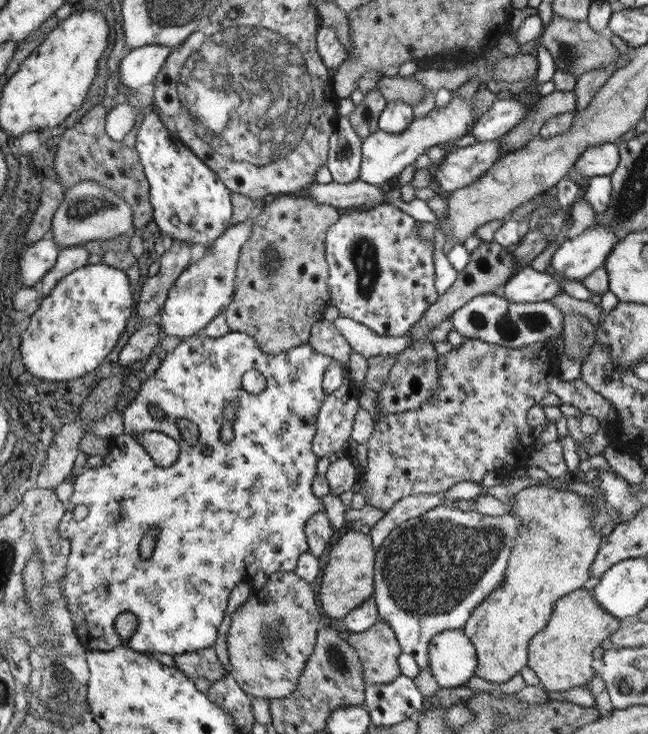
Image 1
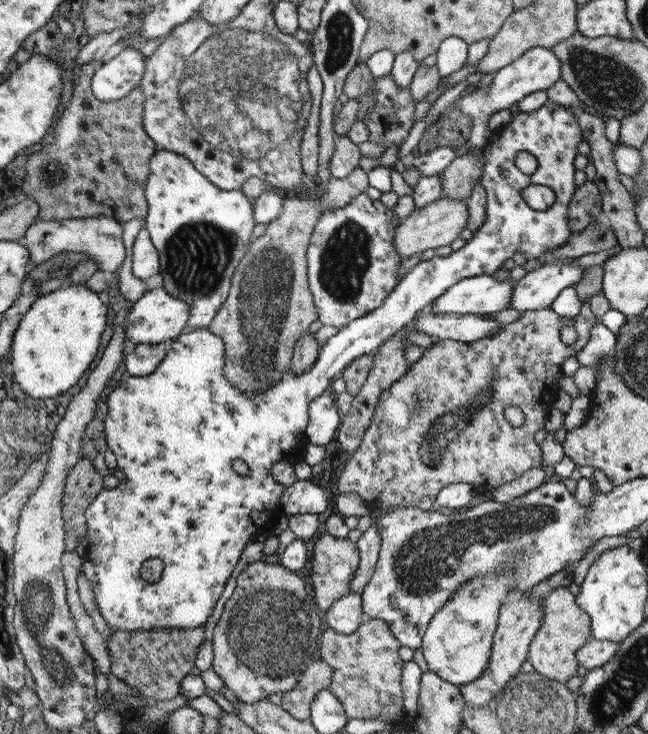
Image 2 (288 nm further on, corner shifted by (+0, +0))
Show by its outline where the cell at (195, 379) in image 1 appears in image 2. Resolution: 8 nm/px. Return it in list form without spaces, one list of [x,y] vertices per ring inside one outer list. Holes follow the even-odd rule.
[[[547,100],[541,108],[533,110],[533,112],[527,112],[527,114],[515,114],[515,118],[505,126],[501,128],[499,132],[493,132],[491,138],[497,138],[495,146],[491,148],[491,156],[487,158],[485,162],[485,174],[481,178],[481,186],[485,188],[487,192],[487,206],[485,206],[485,224],[475,232],[475,236],[457,252],[445,256],[445,258],[429,258],[429,260],[421,260],[415,268],[411,268],[403,280],[399,282],[399,286],[395,288],[395,292],[391,296],[385,298],[383,306],[369,312],[365,318],[357,318],[355,322],[339,328],[339,332],[331,338],[325,340],[325,344],[321,344],[319,348],[319,354],[315,358],[315,364],[307,370],[307,372],[293,372],[291,368],[283,374],[283,378],[279,378],[275,384],[271,384],[269,388],[265,390],[257,390],[257,392],[247,392],[239,386],[235,386],[233,382],[229,382],[229,378],[225,376],[225,366],[227,366],[227,344],[223,344],[223,338],[217,336],[215,332],[209,332],[207,328],[197,328],[197,330],[187,330],[187,332],[181,332],[171,350],[167,352],[167,356],[163,358],[163,362],[159,362],[159,368],[153,370],[151,374],[147,376],[129,376],[125,382],[117,384],[111,388],[111,392],[107,392],[107,416],[105,416],[105,442],[109,446],[109,450],[115,454],[117,458],[117,478],[119,478],[119,484],[115,488],[103,488],[99,490],[99,494],[93,498],[93,502],[85,508],[85,520],[87,520],[87,536],[89,536],[89,542],[87,542],[87,548],[85,548],[85,554],[81,556],[81,570],[91,586],[91,592],[93,592],[93,602],[95,602],[95,608],[97,612],[103,616],[103,620],[111,626],[111,630],[115,632],[159,632],[159,630],[195,630],[195,628],[201,628],[207,618],[211,618],[211,612],[213,612],[213,606],[217,604],[221,592],[225,590],[225,584],[229,582],[235,566],[239,564],[239,558],[243,556],[243,550],[247,548],[249,542],[255,542],[255,538],[269,538],[273,536],[273,528],[279,524],[279,518],[283,516],[283,492],[287,490],[287,486],[279,484],[271,474],[269,474],[269,468],[277,462],[289,462],[289,460],[303,460],[303,448],[301,448],[301,442],[305,442],[305,432],[307,432],[307,426],[309,426],[309,404],[311,400],[319,398],[321,394],[325,394],[327,390],[331,390],[331,384],[333,380],[337,380],[341,376],[341,372],[351,366],[351,362],[355,362],[357,358],[363,358],[363,356],[369,356],[369,354],[375,354],[379,350],[379,346],[383,346],[389,338],[393,338],[395,334],[399,334],[405,326],[411,326],[411,322],[419,316],[419,312],[423,308],[429,308],[431,302],[435,302],[439,296],[447,294],[447,290],[451,290],[451,286],[457,286],[459,282],[467,280],[467,278],[475,278],[475,276],[491,276],[495,274],[495,270],[499,270],[499,266],[507,260],[513,258],[515,252],[523,252],[527,256],[527,260],[531,258],[539,258],[543,254],[547,254],[549,250],[555,250],[559,246],[563,246],[567,242],[567,238],[571,238],[571,232],[565,224],[565,212],[567,212],[567,204],[571,200],[571,196],[575,194],[575,186],[573,186],[573,158],[575,158],[575,146],[583,140],[583,132],[579,130],[577,126],[577,120],[575,120],[575,110],[573,108],[567,108],[567,106],[561,106],[561,104],[555,104],[553,100]],[[517,152],[529,152],[537,158],[537,170],[529,176],[521,174],[515,164],[513,164],[513,158]],[[529,184],[541,184],[541,186],[549,186],[555,194],[555,202],[553,206],[549,206],[547,210],[531,210],[525,206],[525,202],[521,200],[519,196],[519,190],[529,186]],[[233,458],[241,458],[247,468],[249,468],[249,474],[245,476],[239,476],[235,474],[231,468],[229,468],[229,462]],[[149,558],[159,558],[163,562],[163,574],[159,576],[157,582],[145,582],[141,578],[141,566],[145,560]]]

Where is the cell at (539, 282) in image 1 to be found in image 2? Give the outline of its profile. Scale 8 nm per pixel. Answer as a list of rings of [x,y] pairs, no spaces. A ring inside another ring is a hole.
[[[475,276],[451,286],[447,294],[431,302],[433,314],[457,312],[457,314],[493,314],[511,308],[511,298],[515,294],[515,282],[511,276],[507,280],[497,280],[493,276]]]

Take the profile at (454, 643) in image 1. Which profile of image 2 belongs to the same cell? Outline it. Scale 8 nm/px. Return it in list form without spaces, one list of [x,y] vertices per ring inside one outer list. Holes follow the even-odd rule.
[[[505,576],[481,578],[463,586],[463,590],[459,590],[459,594],[455,594],[455,598],[451,598],[451,602],[433,616],[423,634],[423,668],[435,672],[439,678],[457,688],[475,682],[489,666],[491,642],[499,620],[499,606],[513,596],[515,592],[509,588],[509,578]]]

